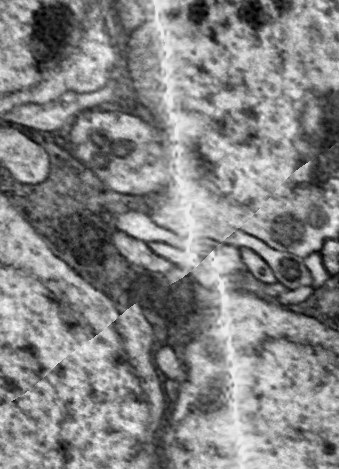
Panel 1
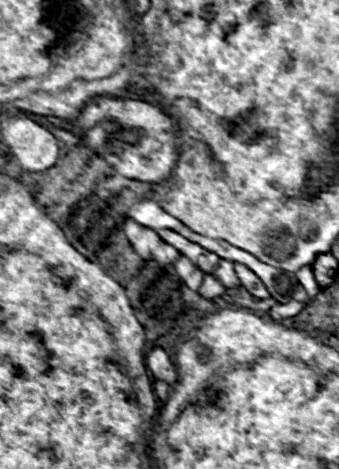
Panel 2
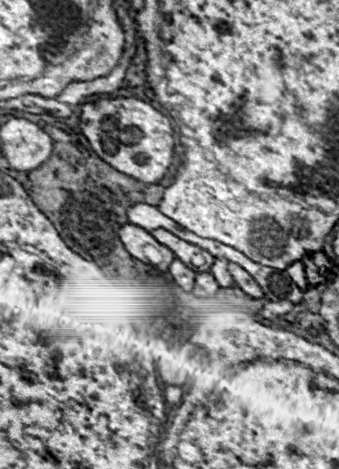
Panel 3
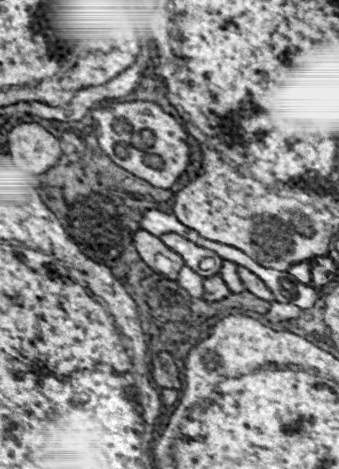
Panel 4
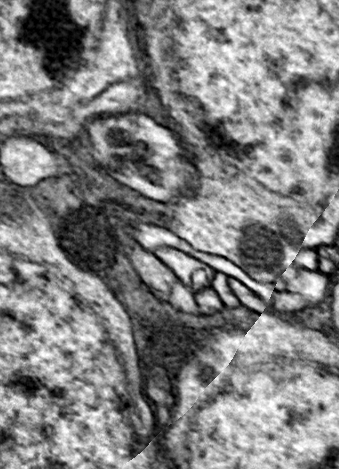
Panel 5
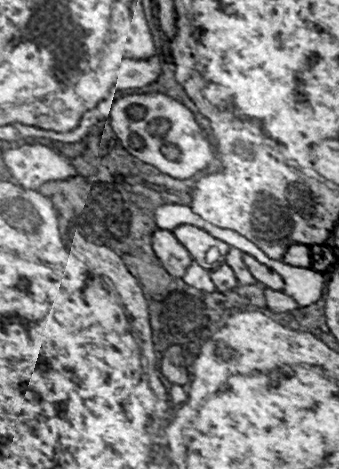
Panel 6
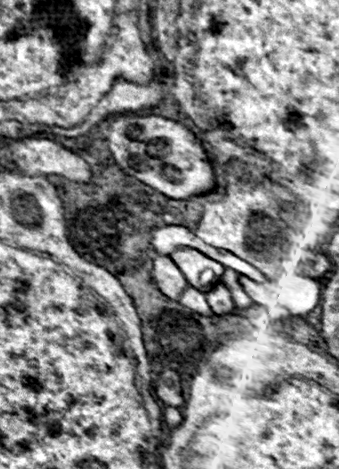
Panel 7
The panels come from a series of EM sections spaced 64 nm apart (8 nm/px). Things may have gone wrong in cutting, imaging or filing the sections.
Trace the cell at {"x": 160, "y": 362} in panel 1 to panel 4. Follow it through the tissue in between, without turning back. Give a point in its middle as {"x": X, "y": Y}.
{"x": 165, "y": 372}

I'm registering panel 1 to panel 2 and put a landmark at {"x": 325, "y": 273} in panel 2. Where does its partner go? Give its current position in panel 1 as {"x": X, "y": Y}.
{"x": 333, "y": 259}

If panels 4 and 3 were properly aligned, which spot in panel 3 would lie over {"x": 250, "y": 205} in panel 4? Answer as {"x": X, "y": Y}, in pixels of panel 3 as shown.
{"x": 242, "y": 203}

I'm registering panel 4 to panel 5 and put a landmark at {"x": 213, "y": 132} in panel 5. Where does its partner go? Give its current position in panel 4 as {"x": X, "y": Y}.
{"x": 222, "y": 121}

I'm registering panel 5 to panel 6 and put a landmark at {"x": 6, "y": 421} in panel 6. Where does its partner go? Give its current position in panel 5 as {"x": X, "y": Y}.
{"x": 1, "y": 419}

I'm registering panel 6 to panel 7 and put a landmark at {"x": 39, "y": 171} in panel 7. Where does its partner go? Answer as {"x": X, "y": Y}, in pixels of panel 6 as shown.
{"x": 37, "y": 178}

